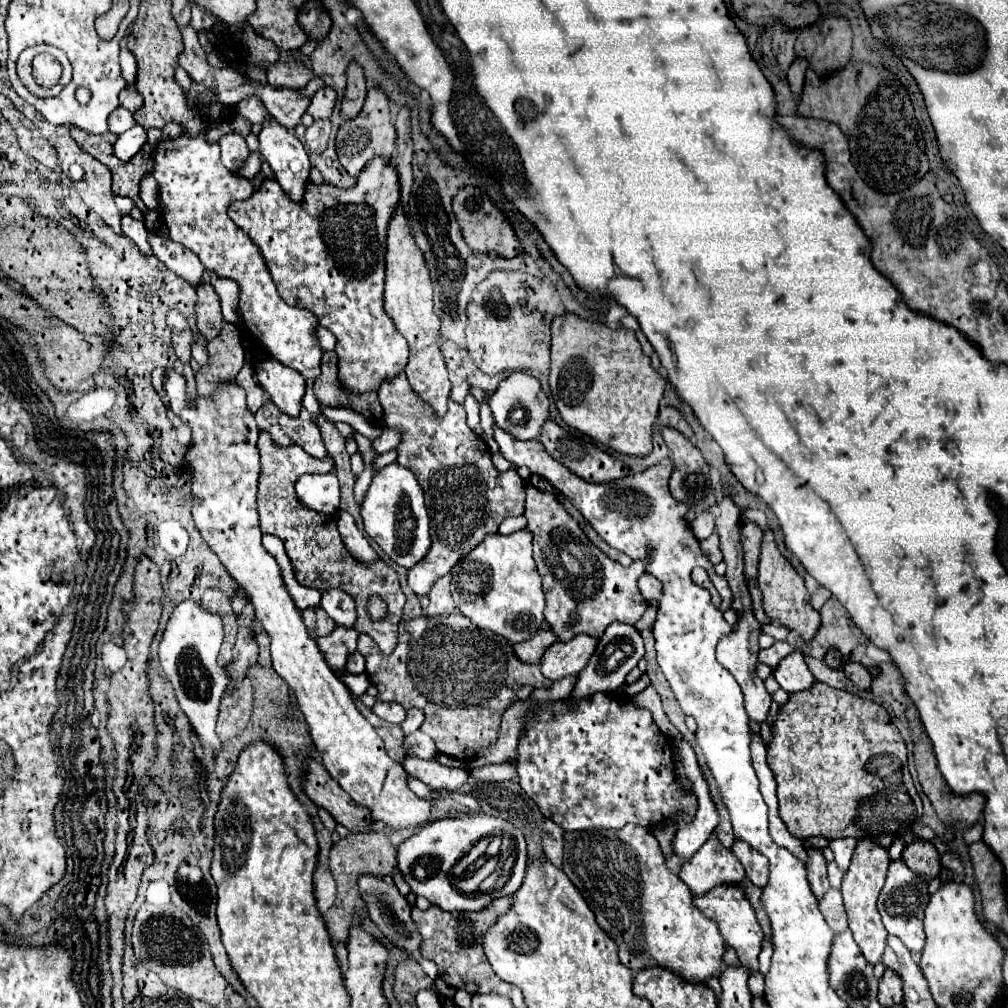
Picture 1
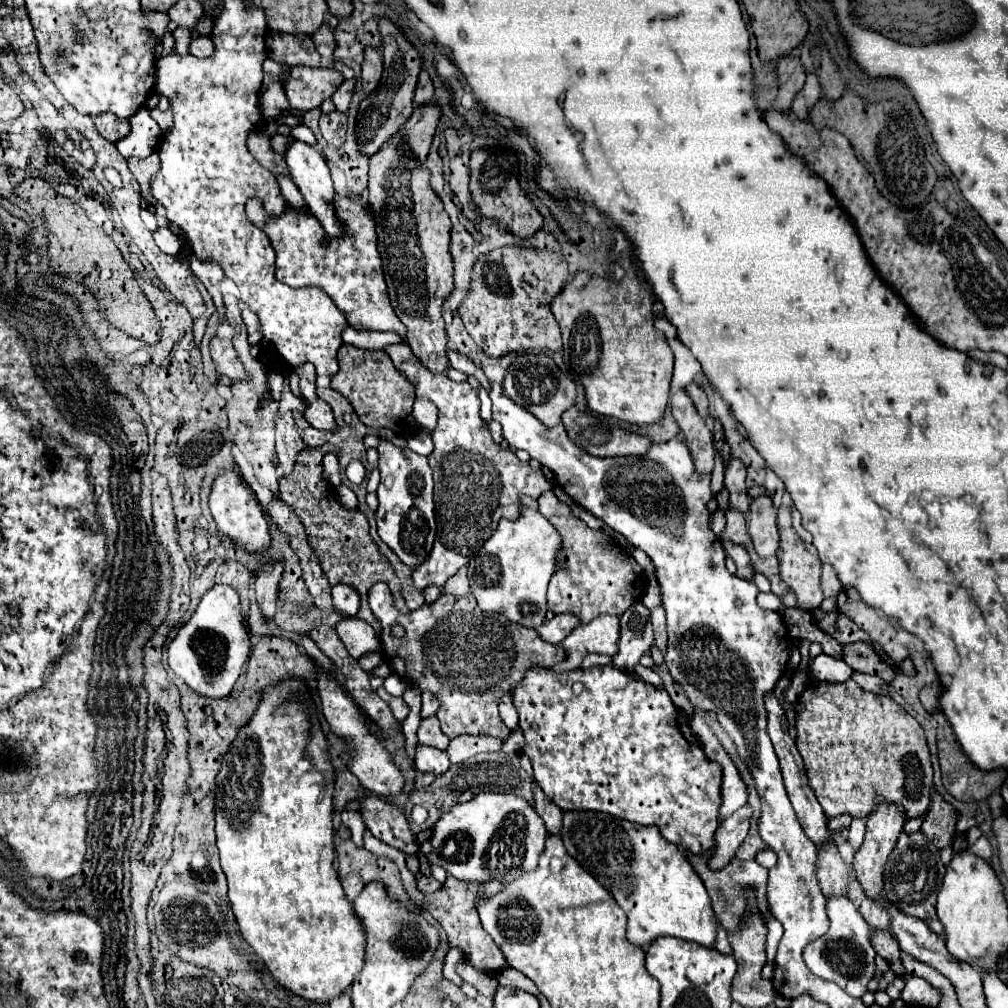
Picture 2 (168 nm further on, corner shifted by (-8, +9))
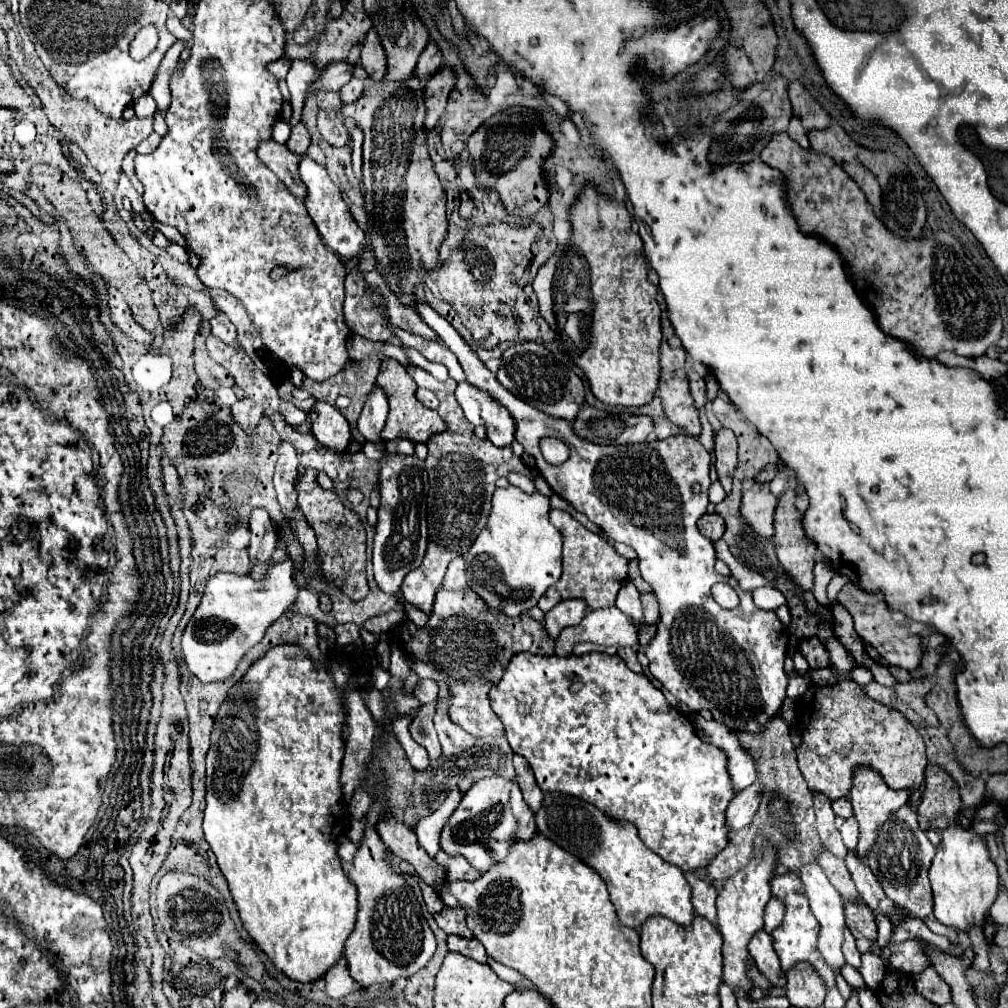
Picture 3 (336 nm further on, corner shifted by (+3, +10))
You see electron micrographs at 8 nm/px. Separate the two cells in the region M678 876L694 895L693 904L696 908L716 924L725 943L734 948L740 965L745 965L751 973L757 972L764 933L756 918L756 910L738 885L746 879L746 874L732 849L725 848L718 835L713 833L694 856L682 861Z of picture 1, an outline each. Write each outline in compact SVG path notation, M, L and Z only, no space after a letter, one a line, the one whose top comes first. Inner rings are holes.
M713 833L690 859L682 861L679 878L699 896L722 884L738 885L746 879L745 870L732 849L727 849Z
M722 884L709 892L694 896L693 904L699 911L703 912L712 923L716 924L725 943L733 947L740 960L740 965L745 965L751 973L758 971L758 957L761 953L762 942L764 942L764 933L756 918L754 910L745 897L743 889L735 884Z

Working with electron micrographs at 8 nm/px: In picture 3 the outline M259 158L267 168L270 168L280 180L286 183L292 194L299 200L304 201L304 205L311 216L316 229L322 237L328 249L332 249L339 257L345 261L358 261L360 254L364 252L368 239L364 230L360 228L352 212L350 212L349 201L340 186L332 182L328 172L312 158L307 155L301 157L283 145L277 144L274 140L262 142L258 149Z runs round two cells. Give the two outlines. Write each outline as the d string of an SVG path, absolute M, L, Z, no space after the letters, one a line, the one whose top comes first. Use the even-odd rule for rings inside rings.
M274 140L262 142L258 153L264 165L286 183L292 194L299 200L305 201L308 197L308 189L299 173L301 156L291 152L287 146L277 144Z
M307 155L301 157L299 164L299 173L302 181L308 189L308 197L304 201L304 205L308 210L308 215L311 216L316 229L322 237L324 244L328 249L332 249L339 257L344 258L345 261L358 261L360 254L364 252L368 239L364 230L360 228L352 212L350 212L349 201L346 198L340 186L336 186L332 182L328 172L318 163L314 162L312 158Z

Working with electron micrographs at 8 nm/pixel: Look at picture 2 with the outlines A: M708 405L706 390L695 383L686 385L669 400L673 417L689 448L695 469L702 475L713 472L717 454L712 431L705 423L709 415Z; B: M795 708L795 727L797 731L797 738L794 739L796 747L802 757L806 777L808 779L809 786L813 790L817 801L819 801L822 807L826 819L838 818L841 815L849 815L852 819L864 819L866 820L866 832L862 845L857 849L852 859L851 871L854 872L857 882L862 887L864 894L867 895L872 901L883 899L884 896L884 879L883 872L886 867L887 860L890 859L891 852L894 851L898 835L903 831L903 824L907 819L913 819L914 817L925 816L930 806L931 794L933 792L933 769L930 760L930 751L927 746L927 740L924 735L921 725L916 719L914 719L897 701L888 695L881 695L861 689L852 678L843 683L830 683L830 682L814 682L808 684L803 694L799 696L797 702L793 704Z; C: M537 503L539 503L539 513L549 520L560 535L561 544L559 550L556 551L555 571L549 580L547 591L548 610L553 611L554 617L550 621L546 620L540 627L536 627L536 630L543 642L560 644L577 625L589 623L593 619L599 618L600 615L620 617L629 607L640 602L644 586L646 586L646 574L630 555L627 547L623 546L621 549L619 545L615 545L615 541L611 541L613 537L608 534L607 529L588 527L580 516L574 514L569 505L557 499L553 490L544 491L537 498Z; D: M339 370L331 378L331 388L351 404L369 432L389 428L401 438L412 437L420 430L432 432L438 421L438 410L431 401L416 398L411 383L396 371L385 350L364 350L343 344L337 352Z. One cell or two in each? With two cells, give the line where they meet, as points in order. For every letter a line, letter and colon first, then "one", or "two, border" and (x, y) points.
A: two, border (684, 388), (696, 412), (704, 420)
B: two, border (906, 819), (903, 808), (900, 805), (882, 803), (866, 820)
C: two, border (554, 615), (570, 612), (580, 623)
D: two, border (415, 397), (411, 408), (411, 418), (420, 429)

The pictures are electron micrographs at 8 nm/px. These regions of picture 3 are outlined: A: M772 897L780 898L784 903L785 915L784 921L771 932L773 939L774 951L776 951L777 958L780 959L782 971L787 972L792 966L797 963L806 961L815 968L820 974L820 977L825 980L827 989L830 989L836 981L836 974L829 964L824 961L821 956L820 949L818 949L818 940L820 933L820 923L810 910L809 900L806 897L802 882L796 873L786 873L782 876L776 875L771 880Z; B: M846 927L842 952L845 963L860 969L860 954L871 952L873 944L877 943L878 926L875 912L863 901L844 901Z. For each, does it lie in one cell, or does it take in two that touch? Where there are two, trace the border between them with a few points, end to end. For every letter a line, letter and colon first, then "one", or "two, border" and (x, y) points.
A: one
B: two, border (846, 927), (853, 936), (855, 946), (860, 953)

